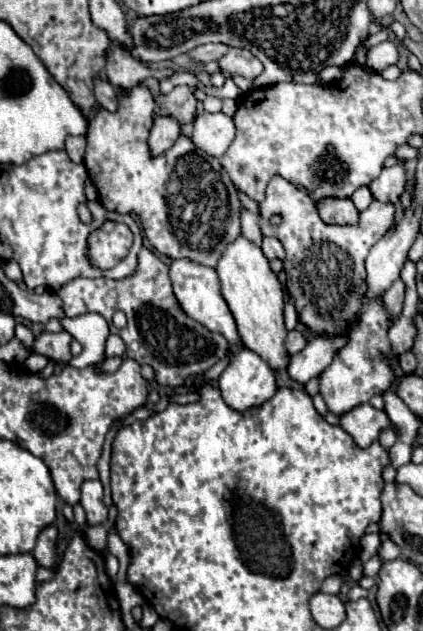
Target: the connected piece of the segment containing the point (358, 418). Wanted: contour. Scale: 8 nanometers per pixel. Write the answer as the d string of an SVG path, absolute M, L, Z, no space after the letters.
M361 404L359 408L353 408L351 412L343 414L341 418L341 428L349 432L361 448L367 448L371 442L379 438L379 432L391 428L395 434L399 434L397 426L389 420L385 410L377 410L371 404Z

